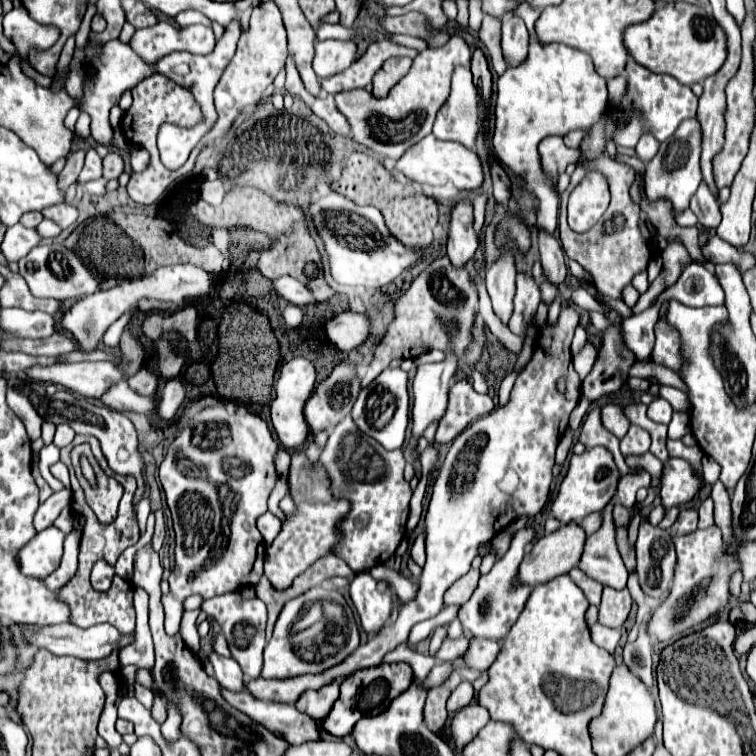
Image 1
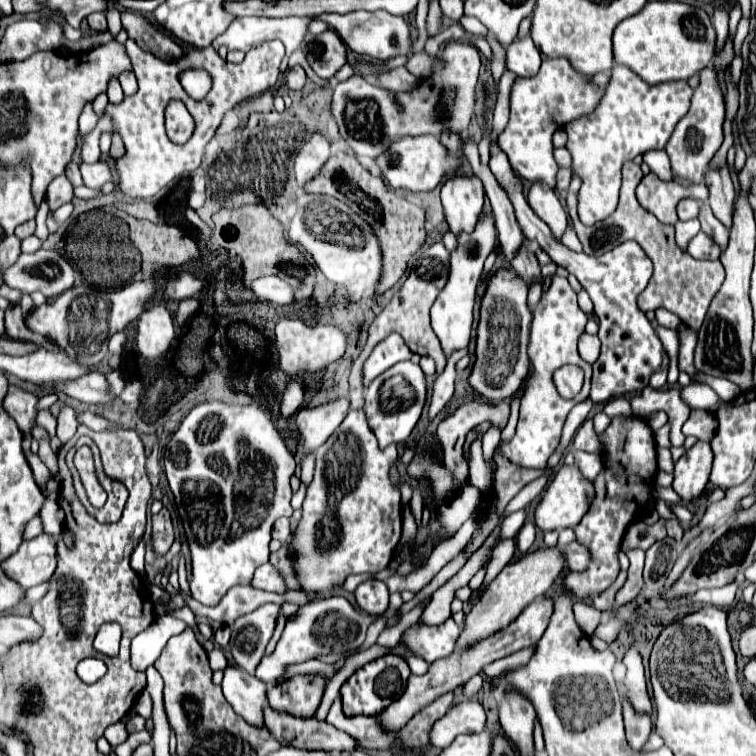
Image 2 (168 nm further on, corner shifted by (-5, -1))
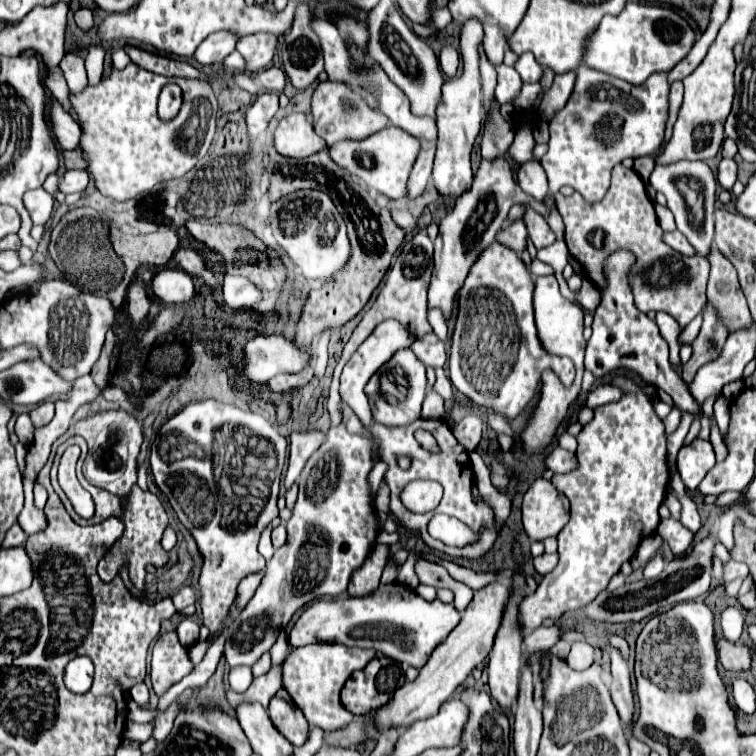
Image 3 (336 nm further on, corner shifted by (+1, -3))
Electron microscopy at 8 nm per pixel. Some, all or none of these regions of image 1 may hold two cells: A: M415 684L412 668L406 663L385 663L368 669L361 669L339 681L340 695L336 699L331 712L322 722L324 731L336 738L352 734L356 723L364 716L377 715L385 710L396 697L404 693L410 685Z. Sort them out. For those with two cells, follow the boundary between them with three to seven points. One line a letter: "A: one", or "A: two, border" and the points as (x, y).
A: one

